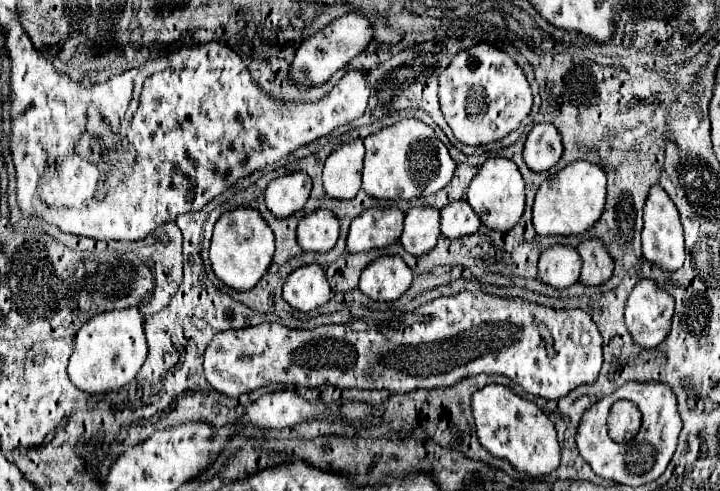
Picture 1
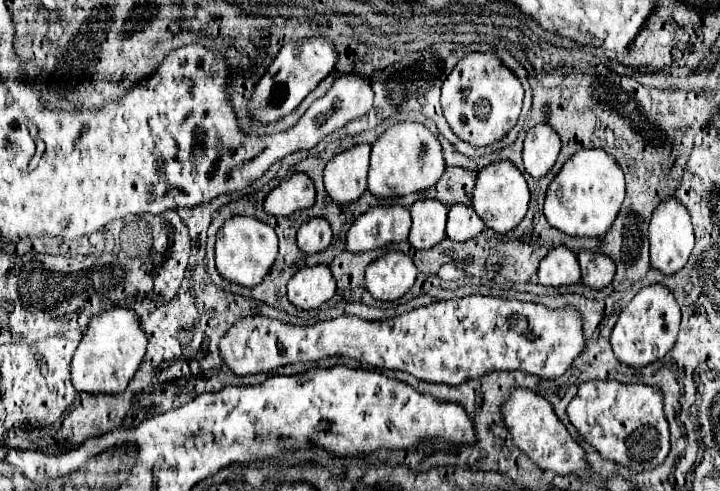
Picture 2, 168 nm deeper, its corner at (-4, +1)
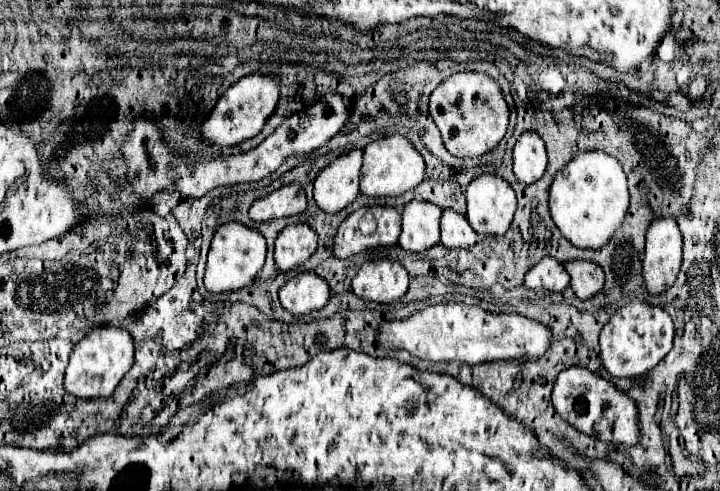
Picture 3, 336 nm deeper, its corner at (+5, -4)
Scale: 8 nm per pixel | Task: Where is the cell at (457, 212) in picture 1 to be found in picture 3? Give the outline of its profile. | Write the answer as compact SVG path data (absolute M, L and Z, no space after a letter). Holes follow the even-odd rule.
M444 210L442 220L440 220L440 242L448 248L464 248L472 246L476 242L476 232L468 224L466 216L454 212L454 210Z

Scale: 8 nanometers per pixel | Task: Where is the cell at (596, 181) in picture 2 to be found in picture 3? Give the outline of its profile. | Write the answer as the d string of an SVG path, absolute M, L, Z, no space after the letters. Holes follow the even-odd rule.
M580 152L554 178L548 208L558 230L578 248L602 248L622 224L628 208L626 174L616 158L604 152Z

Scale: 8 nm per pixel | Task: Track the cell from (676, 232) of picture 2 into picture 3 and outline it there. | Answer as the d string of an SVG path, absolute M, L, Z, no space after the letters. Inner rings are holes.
M672 216L656 218L646 232L642 276L650 294L670 288L682 264L682 234Z

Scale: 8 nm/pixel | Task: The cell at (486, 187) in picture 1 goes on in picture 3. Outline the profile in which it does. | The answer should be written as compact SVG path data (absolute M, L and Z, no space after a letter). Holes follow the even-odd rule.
M482 174L466 186L468 222L478 234L504 236L516 212L516 194L512 186L496 176Z

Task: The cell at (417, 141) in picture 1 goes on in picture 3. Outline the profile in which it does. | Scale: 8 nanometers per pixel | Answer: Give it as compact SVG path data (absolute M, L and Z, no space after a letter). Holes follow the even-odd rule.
M386 136L364 148L364 166L360 176L360 192L370 198L400 196L418 186L426 176L424 158L406 136Z

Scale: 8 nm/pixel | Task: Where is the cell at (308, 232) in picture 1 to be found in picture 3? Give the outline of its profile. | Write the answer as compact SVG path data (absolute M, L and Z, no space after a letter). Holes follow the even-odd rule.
M308 224L286 226L276 240L276 266L280 272L288 272L294 266L304 264L318 246L318 236Z

